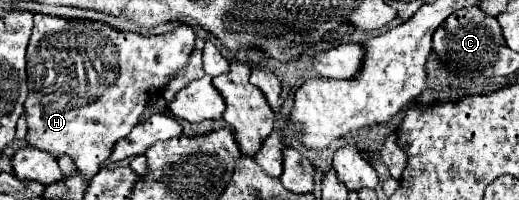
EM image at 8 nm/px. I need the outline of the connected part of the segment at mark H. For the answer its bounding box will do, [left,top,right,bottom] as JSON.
[26,16,194,182]

